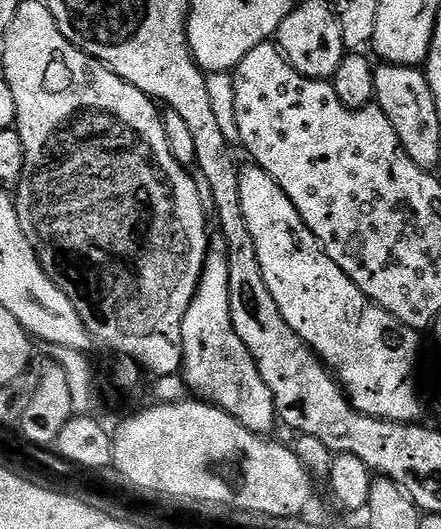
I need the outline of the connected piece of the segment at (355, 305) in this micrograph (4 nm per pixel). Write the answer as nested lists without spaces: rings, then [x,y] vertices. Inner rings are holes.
[[[255,165],[245,166],[240,173],[240,196],[242,217],[246,217],[250,237],[254,237],[254,249],[258,249],[262,281],[266,281],[266,289],[270,289],[270,297],[274,297],[274,305],[278,307],[282,321],[286,321],[286,325],[303,341],[305,347],[329,372],[334,373],[355,411],[375,419],[388,419],[392,423],[417,422],[424,407],[420,404],[416,379],[412,376],[416,371],[416,359],[411,349],[404,344],[403,337],[395,331],[397,328],[392,316],[367,299],[362,289],[358,289],[358,285],[354,285],[354,281],[350,281],[350,277],[346,277],[346,273],[342,273],[342,269],[330,261],[314,233],[310,233],[306,221],[302,221],[298,209],[294,209],[294,201],[286,197],[270,173]]]

